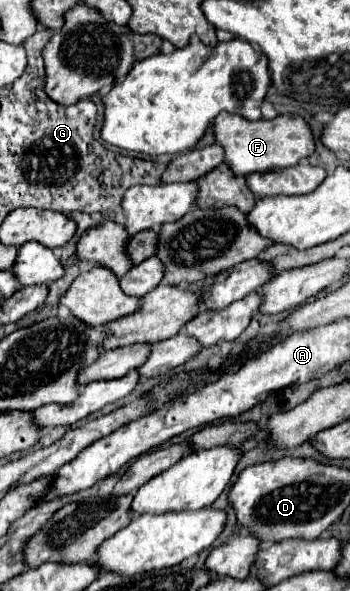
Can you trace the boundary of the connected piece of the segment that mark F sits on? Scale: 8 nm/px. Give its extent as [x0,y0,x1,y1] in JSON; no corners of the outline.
[214,112,316,176]

